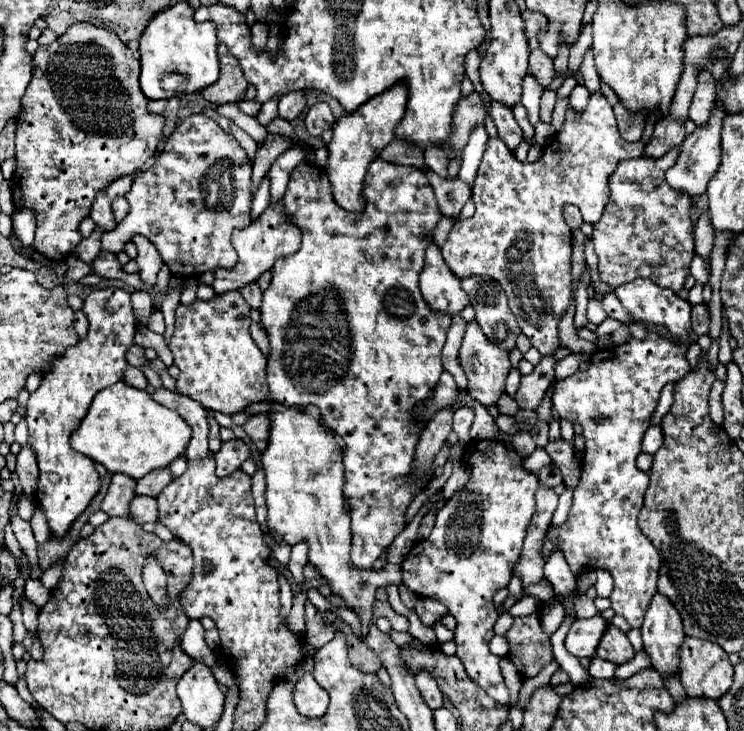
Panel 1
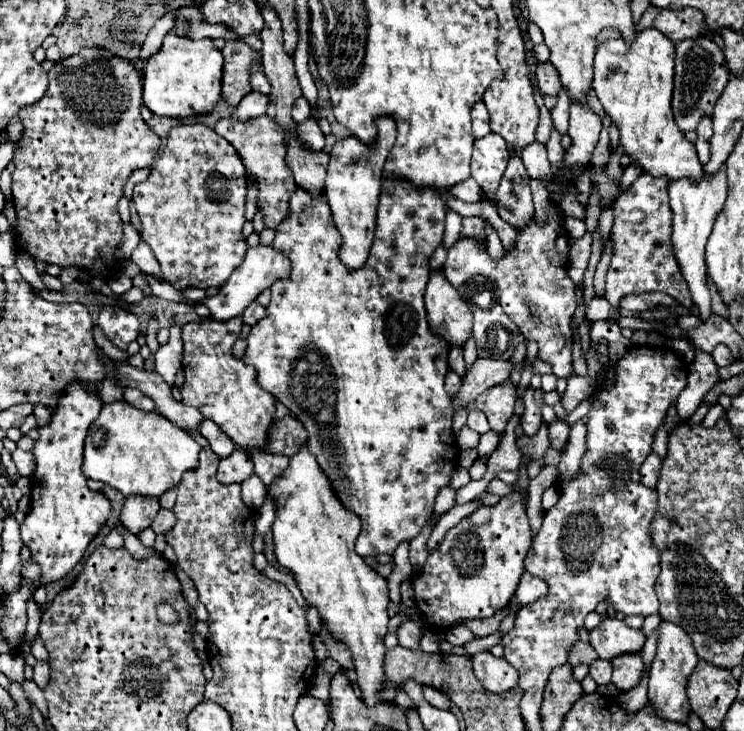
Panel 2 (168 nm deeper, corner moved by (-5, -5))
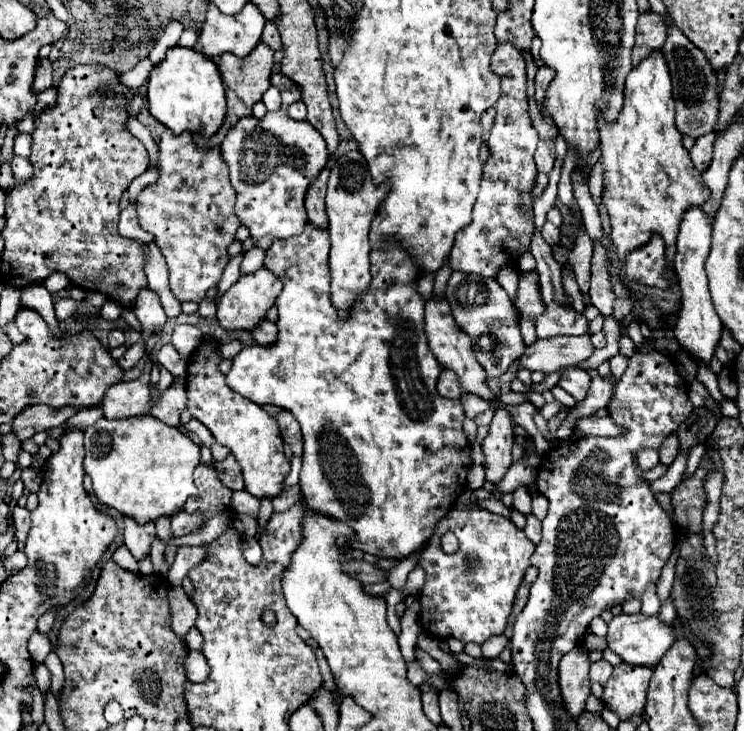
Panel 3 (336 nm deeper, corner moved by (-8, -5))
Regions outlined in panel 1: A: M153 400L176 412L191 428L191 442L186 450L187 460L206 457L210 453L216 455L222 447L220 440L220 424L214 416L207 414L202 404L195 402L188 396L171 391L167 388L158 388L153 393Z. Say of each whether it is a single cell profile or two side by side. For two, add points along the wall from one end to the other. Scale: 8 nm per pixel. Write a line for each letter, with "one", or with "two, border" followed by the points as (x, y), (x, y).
A: two, border (208, 415), (206, 417), (208, 424), (208, 449), (211, 452)

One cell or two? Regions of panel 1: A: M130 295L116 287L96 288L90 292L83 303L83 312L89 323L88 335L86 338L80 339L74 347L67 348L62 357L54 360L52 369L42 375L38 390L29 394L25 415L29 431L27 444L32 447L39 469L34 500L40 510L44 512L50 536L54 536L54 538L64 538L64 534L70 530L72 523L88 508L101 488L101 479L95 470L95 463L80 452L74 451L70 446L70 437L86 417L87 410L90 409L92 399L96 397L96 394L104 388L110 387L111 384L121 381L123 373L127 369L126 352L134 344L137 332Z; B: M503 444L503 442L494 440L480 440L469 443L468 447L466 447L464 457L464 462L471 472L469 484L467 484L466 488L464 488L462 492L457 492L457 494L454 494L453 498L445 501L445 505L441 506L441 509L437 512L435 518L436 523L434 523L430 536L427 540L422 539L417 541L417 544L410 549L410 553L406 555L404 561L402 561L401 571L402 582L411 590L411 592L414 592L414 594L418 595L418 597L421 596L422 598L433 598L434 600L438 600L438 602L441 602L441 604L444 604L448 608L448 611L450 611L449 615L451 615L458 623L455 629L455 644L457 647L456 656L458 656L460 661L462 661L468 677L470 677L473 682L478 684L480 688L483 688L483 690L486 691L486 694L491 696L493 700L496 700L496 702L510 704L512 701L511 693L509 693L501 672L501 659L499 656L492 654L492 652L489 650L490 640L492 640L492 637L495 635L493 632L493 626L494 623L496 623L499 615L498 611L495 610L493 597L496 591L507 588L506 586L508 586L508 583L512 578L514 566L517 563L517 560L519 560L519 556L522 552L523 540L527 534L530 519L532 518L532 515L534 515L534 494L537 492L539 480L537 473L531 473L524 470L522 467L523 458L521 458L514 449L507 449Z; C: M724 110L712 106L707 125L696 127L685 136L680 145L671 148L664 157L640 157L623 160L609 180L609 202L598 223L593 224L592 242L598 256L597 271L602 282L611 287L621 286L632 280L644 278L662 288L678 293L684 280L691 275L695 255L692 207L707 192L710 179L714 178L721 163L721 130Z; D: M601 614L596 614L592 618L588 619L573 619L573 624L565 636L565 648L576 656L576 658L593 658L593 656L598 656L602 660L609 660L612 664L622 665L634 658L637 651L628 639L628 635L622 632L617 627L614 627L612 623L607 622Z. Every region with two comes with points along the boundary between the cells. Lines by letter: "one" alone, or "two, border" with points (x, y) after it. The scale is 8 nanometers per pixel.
A: one
B: one
C: two, border (681, 144), (678, 157), (665, 172), (664, 179), (670, 187), (684, 194), (692, 203)
D: two, border (609, 622), (595, 649), (596, 654)

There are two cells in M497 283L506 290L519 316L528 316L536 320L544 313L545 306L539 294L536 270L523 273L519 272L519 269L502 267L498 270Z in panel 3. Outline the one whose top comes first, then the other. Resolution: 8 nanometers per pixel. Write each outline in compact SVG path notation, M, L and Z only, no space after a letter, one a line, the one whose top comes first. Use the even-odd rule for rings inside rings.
M502 267L498 270L497 283L506 290L509 299L513 302L517 299L517 290L519 285L519 269L512 269L510 267Z
M536 270L521 272L517 299L513 304L519 316L528 316L536 320L541 313L544 313L545 306L539 294L539 280Z

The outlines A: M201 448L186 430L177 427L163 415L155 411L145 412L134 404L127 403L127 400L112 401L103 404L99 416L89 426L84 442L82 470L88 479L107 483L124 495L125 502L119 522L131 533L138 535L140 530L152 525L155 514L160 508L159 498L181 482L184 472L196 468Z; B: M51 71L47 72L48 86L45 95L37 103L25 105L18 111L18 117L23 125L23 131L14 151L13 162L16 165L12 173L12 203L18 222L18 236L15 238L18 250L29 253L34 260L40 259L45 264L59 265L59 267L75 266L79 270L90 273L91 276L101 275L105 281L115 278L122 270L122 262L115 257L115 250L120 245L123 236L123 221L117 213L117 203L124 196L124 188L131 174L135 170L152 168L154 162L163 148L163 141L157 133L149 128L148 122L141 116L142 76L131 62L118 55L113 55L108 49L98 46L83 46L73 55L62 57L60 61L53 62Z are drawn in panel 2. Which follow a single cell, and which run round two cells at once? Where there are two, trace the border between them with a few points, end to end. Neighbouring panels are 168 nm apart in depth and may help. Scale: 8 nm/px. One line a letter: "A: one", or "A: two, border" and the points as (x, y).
A: two, border (125, 498), (131, 494), (150, 495), (158, 498)
B: one

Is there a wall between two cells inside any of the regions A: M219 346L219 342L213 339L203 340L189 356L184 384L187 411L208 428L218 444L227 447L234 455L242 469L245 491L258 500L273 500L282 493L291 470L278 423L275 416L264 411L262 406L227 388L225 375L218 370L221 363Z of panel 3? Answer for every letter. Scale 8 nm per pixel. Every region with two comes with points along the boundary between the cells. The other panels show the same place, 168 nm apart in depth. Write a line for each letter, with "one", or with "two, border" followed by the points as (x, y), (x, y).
A: one

